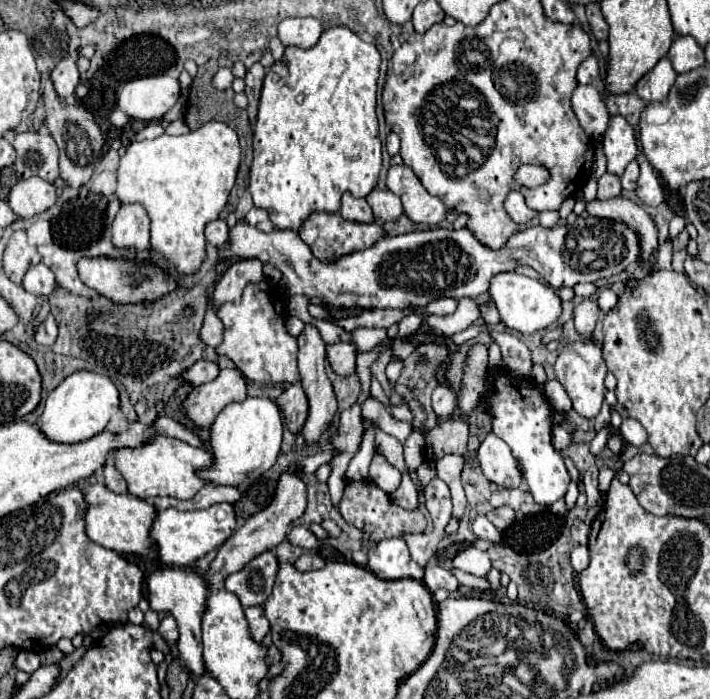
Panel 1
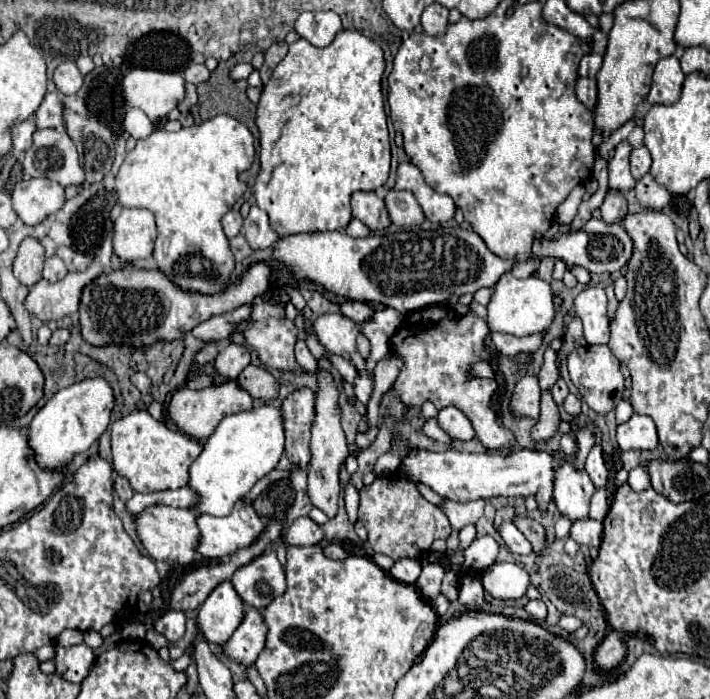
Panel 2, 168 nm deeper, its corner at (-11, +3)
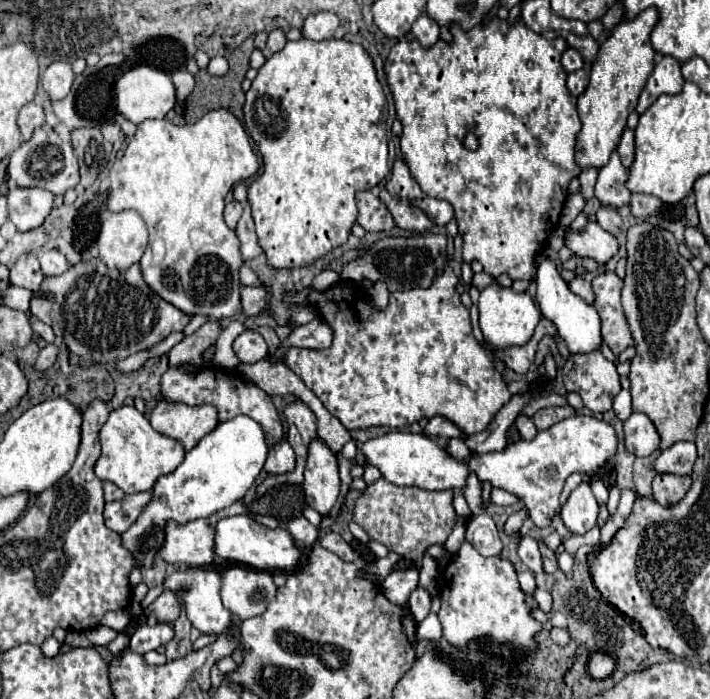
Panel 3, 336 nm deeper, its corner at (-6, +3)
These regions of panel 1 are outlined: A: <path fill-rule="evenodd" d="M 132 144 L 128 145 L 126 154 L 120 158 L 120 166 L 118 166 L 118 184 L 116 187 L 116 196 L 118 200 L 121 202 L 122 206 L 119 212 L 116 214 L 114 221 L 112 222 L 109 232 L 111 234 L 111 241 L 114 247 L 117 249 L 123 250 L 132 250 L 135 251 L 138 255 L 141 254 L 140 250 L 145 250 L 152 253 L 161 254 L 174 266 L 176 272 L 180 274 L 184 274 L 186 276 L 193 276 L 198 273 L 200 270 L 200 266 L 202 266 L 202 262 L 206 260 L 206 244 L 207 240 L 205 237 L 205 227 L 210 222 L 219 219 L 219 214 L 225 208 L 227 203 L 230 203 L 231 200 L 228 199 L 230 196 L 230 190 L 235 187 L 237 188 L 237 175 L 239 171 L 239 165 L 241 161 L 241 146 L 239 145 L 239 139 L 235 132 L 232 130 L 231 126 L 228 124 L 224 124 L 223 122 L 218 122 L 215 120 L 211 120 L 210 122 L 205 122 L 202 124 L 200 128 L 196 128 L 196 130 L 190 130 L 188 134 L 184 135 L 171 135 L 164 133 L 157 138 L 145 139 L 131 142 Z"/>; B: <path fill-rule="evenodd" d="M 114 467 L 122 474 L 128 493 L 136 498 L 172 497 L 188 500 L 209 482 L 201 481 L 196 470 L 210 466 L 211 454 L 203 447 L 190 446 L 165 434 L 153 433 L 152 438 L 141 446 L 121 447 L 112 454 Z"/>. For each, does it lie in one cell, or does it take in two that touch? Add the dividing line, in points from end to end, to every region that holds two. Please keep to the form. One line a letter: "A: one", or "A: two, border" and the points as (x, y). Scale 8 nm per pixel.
A: two, border (122, 205), (139, 203), (145, 209), (150, 226), (149, 249)
B: one

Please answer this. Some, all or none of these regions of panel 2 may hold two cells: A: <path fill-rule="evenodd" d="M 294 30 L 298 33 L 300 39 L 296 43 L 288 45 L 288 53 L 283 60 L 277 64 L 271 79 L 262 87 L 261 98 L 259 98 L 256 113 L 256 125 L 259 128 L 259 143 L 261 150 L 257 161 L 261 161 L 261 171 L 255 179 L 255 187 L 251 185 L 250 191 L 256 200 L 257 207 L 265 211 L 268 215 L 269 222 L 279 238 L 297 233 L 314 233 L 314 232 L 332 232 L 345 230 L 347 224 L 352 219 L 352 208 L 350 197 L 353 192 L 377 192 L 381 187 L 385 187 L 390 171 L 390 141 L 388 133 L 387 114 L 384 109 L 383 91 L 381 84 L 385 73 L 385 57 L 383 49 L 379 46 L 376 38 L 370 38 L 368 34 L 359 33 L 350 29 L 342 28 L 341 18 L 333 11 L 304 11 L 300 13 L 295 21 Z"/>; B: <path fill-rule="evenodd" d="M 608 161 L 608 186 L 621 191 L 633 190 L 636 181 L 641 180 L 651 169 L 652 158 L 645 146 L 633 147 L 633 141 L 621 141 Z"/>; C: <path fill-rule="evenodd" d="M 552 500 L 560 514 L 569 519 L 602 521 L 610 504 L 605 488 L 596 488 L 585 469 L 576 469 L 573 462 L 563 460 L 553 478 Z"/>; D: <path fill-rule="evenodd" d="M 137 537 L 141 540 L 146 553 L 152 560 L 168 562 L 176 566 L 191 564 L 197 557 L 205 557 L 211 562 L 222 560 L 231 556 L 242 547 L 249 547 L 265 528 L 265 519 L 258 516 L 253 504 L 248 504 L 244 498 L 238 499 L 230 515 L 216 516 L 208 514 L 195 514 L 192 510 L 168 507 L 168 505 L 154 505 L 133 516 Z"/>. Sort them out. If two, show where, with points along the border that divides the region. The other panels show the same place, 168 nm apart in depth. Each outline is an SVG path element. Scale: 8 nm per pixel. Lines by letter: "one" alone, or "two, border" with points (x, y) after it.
A: two, border (342, 28), (326, 46), (315, 46), (305, 38), (300, 38)
B: two, border (634, 147), (629, 157), (629, 171), (636, 180)
C: two, border (596, 488), (589, 501), (588, 517)
D: two, border (196, 514), (195, 521), (198, 529), (198, 539), (194, 545), (194, 550), (197, 556)

